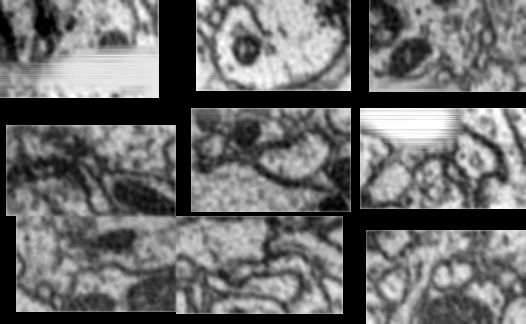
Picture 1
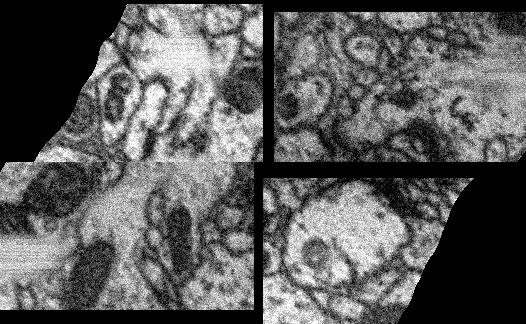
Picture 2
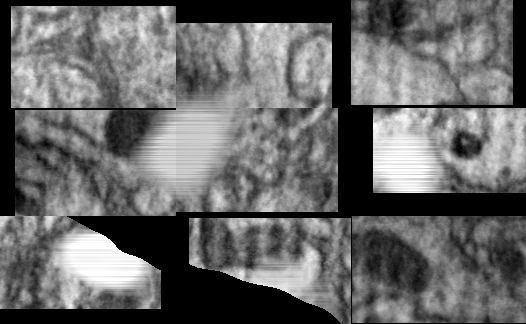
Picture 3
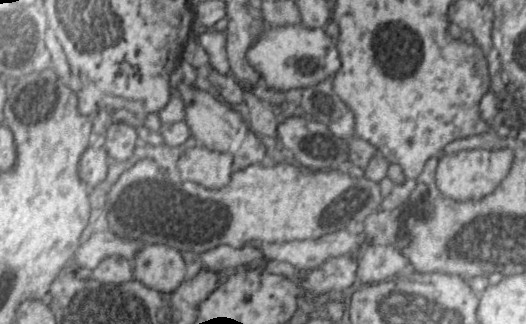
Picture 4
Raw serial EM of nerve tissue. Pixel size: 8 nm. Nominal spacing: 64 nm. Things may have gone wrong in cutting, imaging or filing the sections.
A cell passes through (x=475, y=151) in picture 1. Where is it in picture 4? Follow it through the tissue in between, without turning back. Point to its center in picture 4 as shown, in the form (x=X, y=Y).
(x=94, y=167)

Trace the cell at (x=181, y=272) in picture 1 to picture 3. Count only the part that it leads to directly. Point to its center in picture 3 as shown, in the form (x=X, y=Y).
(x=319, y=225)

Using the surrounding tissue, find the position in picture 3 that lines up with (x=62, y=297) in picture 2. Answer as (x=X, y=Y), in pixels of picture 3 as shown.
(x=372, y=264)

